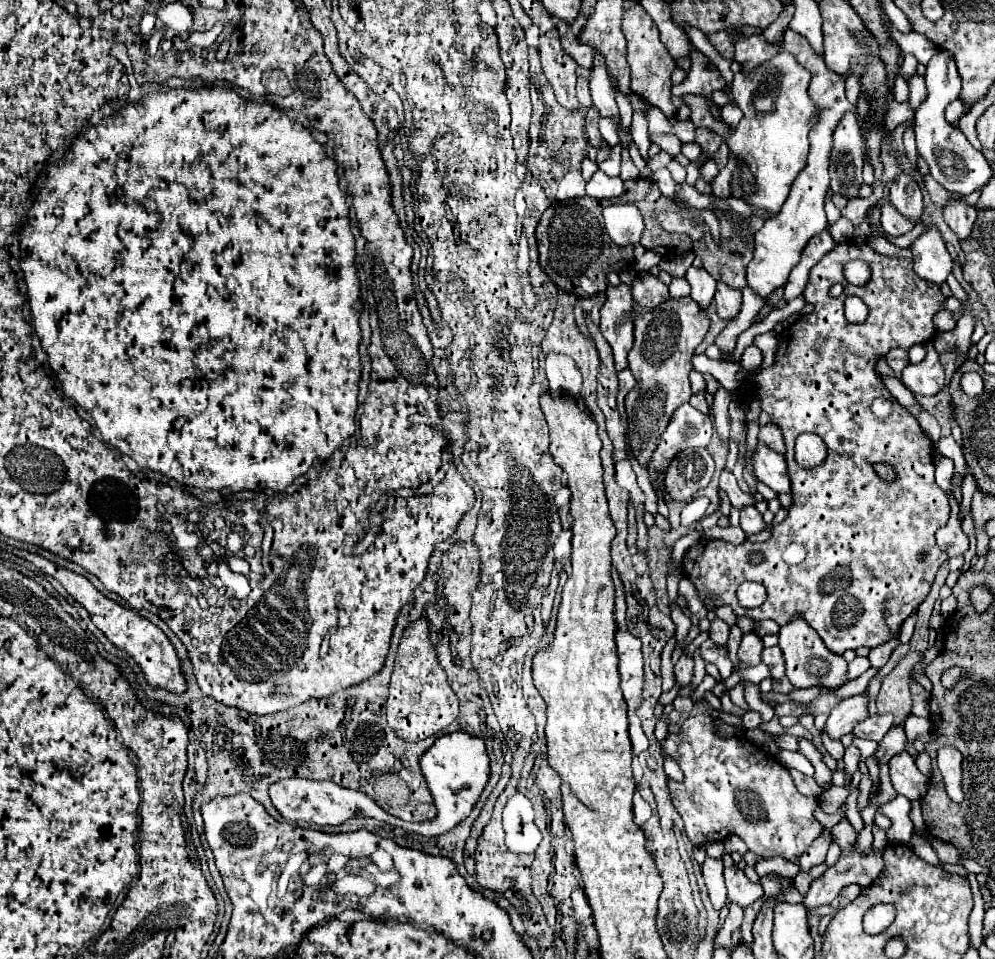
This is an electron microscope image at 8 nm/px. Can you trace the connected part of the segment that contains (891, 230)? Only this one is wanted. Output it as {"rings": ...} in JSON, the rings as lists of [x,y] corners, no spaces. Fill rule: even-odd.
{"rings":[[[887,199],[887,201],[881,201],[879,207],[881,207],[881,213],[883,213],[881,223],[883,223],[883,229],[885,229],[887,235],[897,237],[897,235],[903,235],[903,233],[907,233],[907,231],[911,231],[911,229],[915,227],[915,223],[913,223],[911,219],[907,219],[905,215],[901,215],[901,213],[891,205],[889,199]]]}

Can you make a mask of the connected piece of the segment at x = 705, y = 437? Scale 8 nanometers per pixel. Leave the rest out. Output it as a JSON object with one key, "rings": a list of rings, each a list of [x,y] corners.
{"rings":[[[681,405],[673,413],[665,433],[657,441],[657,449],[651,455],[651,461],[647,463],[649,481],[653,481],[659,473],[665,475],[673,457],[681,453],[683,449],[707,447],[711,441],[711,435],[713,435],[711,417],[705,413],[699,413],[691,405]]]}

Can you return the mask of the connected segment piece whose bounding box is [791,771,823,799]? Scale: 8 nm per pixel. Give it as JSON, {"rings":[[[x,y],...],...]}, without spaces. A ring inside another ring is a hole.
{"rings":[[[791,771],[791,777],[793,777],[793,781],[795,781],[799,793],[803,793],[803,795],[807,795],[807,797],[815,797],[815,799],[821,797],[823,789],[815,783],[813,777],[807,777],[807,775],[799,773],[799,771]]]}

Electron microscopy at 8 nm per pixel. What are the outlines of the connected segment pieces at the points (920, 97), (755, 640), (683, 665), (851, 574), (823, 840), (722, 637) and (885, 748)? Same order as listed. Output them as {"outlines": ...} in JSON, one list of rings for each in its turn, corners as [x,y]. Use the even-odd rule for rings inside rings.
{"outlines":[[[[913,75],[911,81],[909,81],[909,91],[911,91],[911,95],[909,95],[909,103],[911,103],[913,111],[915,111],[915,109],[925,101],[925,97],[927,97],[927,89],[925,89],[923,77]]],[[[743,633],[741,645],[739,645],[739,661],[755,667],[759,665],[759,651],[763,649],[761,637],[757,633]]],[[[683,653],[679,657],[679,661],[675,665],[675,675],[677,675],[677,683],[681,683],[681,685],[687,685],[691,681],[691,677],[693,677],[693,659],[687,653]]],[[[851,239],[851,241],[837,243],[837,245],[835,245],[835,247],[833,247],[813,269],[811,269],[811,275],[809,275],[809,281],[807,281],[807,285],[805,285],[803,297],[805,297],[807,303],[811,303],[811,305],[815,307],[813,313],[801,315],[791,327],[787,327],[787,329],[783,329],[783,331],[779,333],[779,337],[777,337],[777,339],[779,339],[779,349],[777,349],[777,353],[775,353],[775,363],[773,363],[771,367],[759,371],[759,375],[755,375],[755,379],[753,379],[753,381],[755,381],[755,393],[761,395],[761,409],[763,409],[765,413],[769,413],[771,423],[775,423],[775,425],[779,425],[779,427],[783,429],[783,437],[785,437],[785,445],[787,445],[785,457],[787,457],[787,469],[789,469],[789,479],[791,479],[791,497],[793,497],[793,505],[791,505],[791,509],[789,509],[789,515],[787,515],[787,519],[785,519],[783,523],[779,523],[779,525],[775,525],[775,527],[771,529],[771,539],[767,539],[767,541],[763,541],[763,543],[747,543],[747,541],[745,541],[745,543],[739,543],[739,545],[733,545],[733,543],[725,543],[725,541],[719,541],[719,539],[701,539],[695,547],[691,547],[691,549],[685,553],[685,557],[683,557],[683,573],[685,573],[687,579],[691,579],[691,581],[695,583],[695,587],[697,587],[697,591],[699,591],[699,597],[701,597],[701,601],[703,601],[705,605],[713,605],[713,607],[731,605],[733,611],[735,611],[735,615],[747,615],[747,617],[751,617],[753,621],[773,619],[773,621],[777,621],[779,625],[787,625],[795,615],[799,615],[799,617],[803,617],[803,619],[817,631],[817,635],[823,639],[823,643],[827,645],[829,651],[833,651],[833,653],[837,653],[837,655],[843,655],[843,651],[847,651],[847,649],[857,649],[857,647],[863,647],[863,645],[867,645],[867,647],[877,647],[877,645],[887,643],[889,639],[893,639],[893,637],[899,633],[903,621],[925,601],[925,597],[927,597],[927,593],[929,593],[929,589],[931,589],[931,585],[933,585],[933,579],[935,579],[935,573],[937,573],[939,565],[947,559],[947,553],[943,553],[943,551],[937,547],[937,543],[935,543],[935,531],[937,531],[939,527],[943,527],[943,525],[949,521],[951,507],[949,507],[947,493],[945,493],[943,489],[939,489],[937,483],[935,483],[933,443],[931,443],[931,439],[923,433],[923,429],[919,427],[917,419],[893,399],[893,395],[887,391],[887,387],[883,385],[881,377],[879,377],[877,371],[875,371],[877,361],[879,361],[881,357],[885,357],[891,349],[895,349],[895,347],[911,349],[915,343],[929,343],[929,341],[935,337],[937,329],[935,329],[935,325],[933,325],[933,317],[935,317],[935,313],[939,313],[939,311],[945,309],[945,297],[943,297],[943,293],[939,291],[939,287],[937,287],[935,283],[921,279],[921,277],[913,271],[913,261],[911,261],[911,259],[885,257],[885,255],[877,253],[873,247],[869,247],[865,241],[863,241],[863,243],[857,243],[857,241],[853,241],[853,239]],[[851,259],[863,259],[865,263],[869,263],[869,267],[871,267],[871,281],[869,281],[867,285],[855,287],[855,285],[849,285],[849,283],[845,281],[845,277],[843,277],[843,265],[845,265],[847,261],[851,261]],[[833,283],[841,283],[841,285],[843,285],[843,293],[841,293],[839,297],[835,297],[835,299],[829,297],[829,287],[831,287]],[[849,295],[861,297],[863,303],[869,307],[867,319],[865,319],[863,323],[859,323],[859,325],[849,323],[849,321],[845,319],[845,315],[843,315],[843,301],[845,301]],[[875,397],[887,397],[887,399],[891,399],[891,403],[893,403],[893,413],[891,413],[889,417],[877,419],[877,417],[873,415],[871,403],[873,403]],[[797,433],[817,433],[817,435],[825,441],[825,445],[827,445],[827,459],[825,459],[821,465],[811,467],[811,469],[803,469],[801,465],[797,465],[797,461],[795,461],[795,451],[793,451],[793,449],[795,449]],[[881,461],[891,463],[891,465],[895,467],[895,471],[897,471],[897,479],[895,479],[895,481],[885,483],[885,481],[879,479],[879,475],[877,475],[875,469],[873,469],[873,463],[881,463]],[[751,553],[761,553],[761,563],[753,565],[753,563],[751,563]],[[743,581],[757,581],[757,583],[761,583],[761,585],[767,589],[767,599],[765,599],[765,603],[763,603],[761,607],[745,609],[745,607],[741,607],[741,605],[737,603],[735,593],[737,593],[737,587],[739,587]]],[[[824,829],[821,836],[815,839],[807,851],[798,859],[799,866],[801,867],[801,863],[823,863],[831,840],[830,830]]],[[[715,617],[715,619],[711,621],[709,637],[711,637],[717,645],[727,645],[727,635],[729,635],[729,625],[727,625],[723,619]]],[[[895,725],[887,731],[887,735],[883,737],[883,741],[879,743],[879,749],[875,753],[875,757],[879,759],[879,763],[889,763],[893,755],[905,751],[905,745],[907,745],[907,733],[905,733],[905,727],[903,725]]]]}

